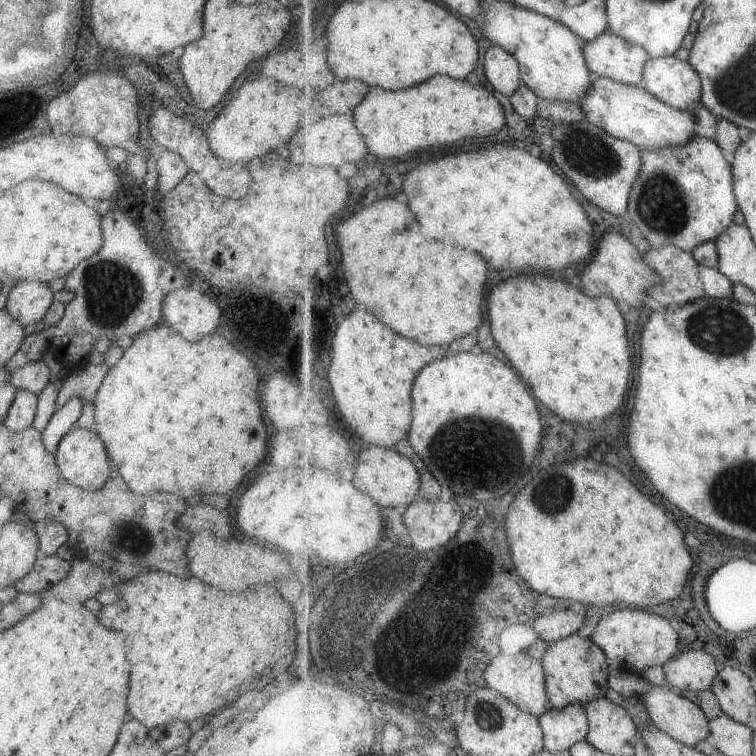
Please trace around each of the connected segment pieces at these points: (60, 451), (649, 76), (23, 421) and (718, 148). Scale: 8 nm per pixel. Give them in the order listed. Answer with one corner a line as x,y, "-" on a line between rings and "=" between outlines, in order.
73,428
58,443
55,459
60,474
68,482
87,491
100,490
110,476
112,464
108,451
94,430
=
676,55
650,59
640,86
646,87
654,96
684,112
696,113
703,104
702,75
690,61
684,62
=
17,390
12,406
3,421
8,430
18,432
32,426
37,412
37,395
30,390
=
696,134
692,142
686,146
666,146
658,150
643,150
642,172
631,193
630,214
634,225
640,226
644,237
652,244
652,248
662,246
680,246
684,250
694,251
697,246
708,241
718,241
722,234
735,224
735,218
741,211
740,201
735,191
733,163
726,158
725,150
717,139

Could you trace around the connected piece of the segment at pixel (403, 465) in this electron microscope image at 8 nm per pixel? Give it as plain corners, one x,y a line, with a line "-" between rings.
380,445
362,446
358,451
358,476
356,486
365,493
374,497
374,500
383,508
396,509
401,504
411,505
420,499
423,487
421,470
413,459
395,448
386,448

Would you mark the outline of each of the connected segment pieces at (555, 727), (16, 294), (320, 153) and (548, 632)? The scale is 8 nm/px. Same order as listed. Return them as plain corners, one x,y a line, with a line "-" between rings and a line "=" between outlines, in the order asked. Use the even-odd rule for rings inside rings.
574,702
564,710
550,707
541,716
546,746
550,752
566,752
585,741
591,732
589,711
582,702
=
20,280
10,290
5,309
14,320
21,322
23,327
36,324
44,319
48,308
52,306
54,293
46,283
37,280
=
330,116
330,118
324,118
320,122
316,122
312,128
310,126
304,126
304,128
298,128
298,134
294,134
292,142
288,144
290,146
290,152
292,152
292,162
296,164
314,164
318,166
318,160
320,160
320,166
328,164
328,166
342,166
344,162
362,162
364,158
368,158
370,154
370,148
366,144
366,138
362,136
360,128
356,126
356,122
352,120
353,116
-
338,150
348,150
344,160
338,156
=
562,607
540,616
534,627
542,639
554,643
580,632
586,624
588,618
584,611
578,613

